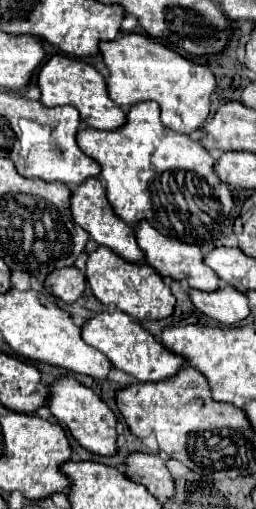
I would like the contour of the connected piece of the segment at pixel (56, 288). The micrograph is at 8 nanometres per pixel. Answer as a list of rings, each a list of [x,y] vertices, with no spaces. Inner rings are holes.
[[[72,266],[68,270],[56,270],[56,274],[50,274],[44,286],[62,302],[72,304],[82,296],[86,288],[86,276],[78,268]]]

